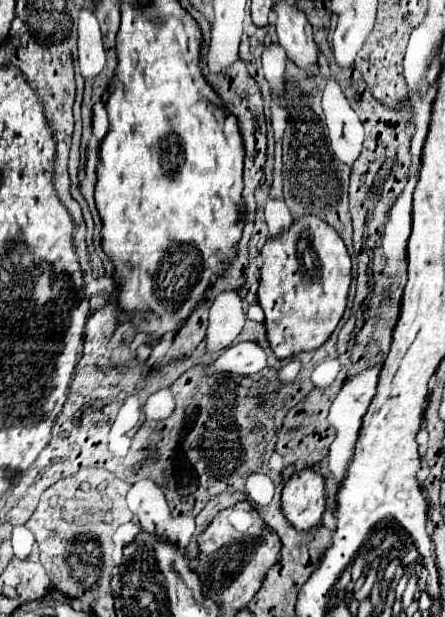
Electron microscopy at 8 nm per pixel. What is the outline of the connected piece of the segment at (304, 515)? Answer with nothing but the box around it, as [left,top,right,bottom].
[281,466,325,530]

